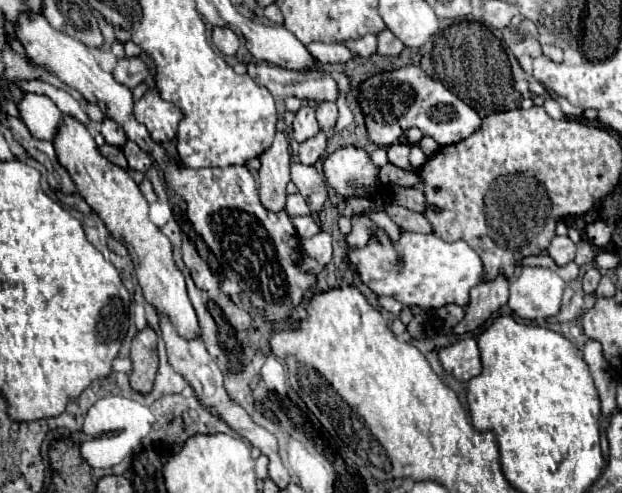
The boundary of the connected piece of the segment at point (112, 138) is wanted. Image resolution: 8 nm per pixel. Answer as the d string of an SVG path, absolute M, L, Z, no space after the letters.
M105 118L101 122L101 134L107 140L107 144L113 144L113 146L123 146L127 142L127 136L123 134L123 128L111 118Z

